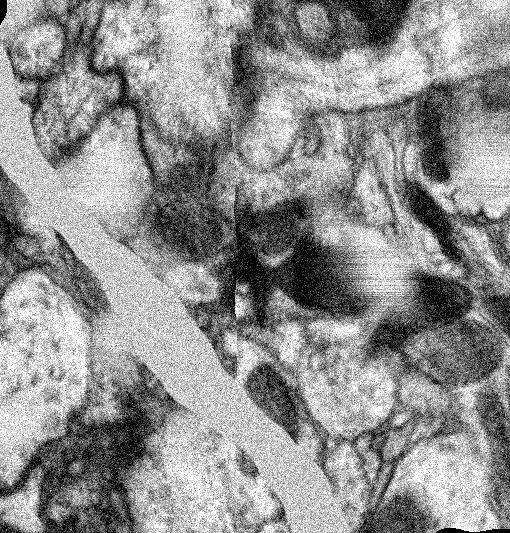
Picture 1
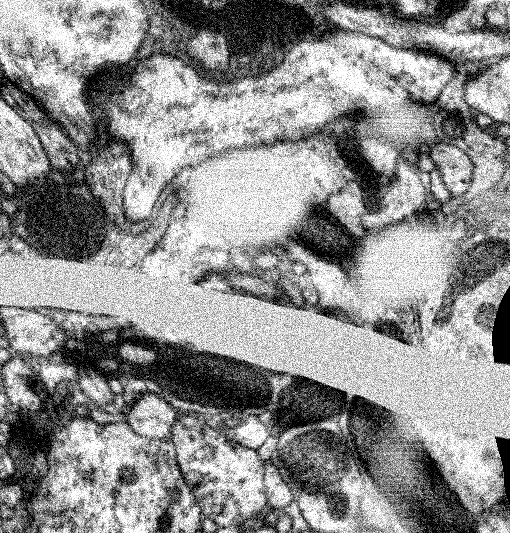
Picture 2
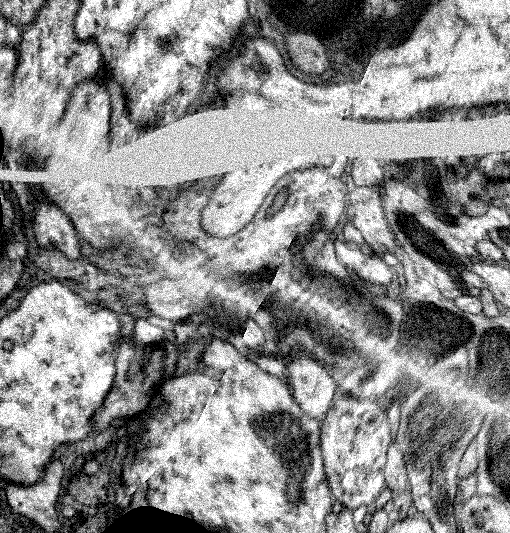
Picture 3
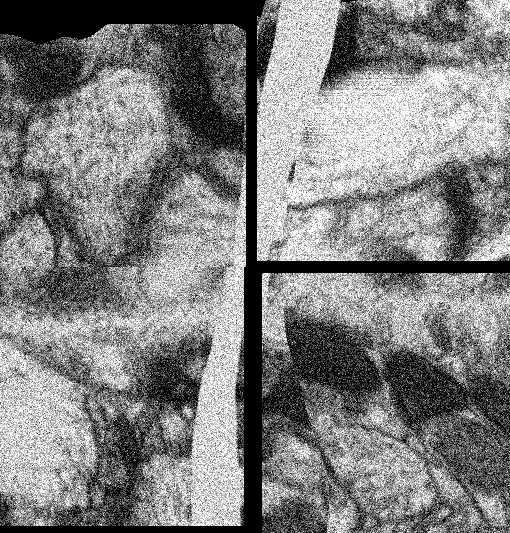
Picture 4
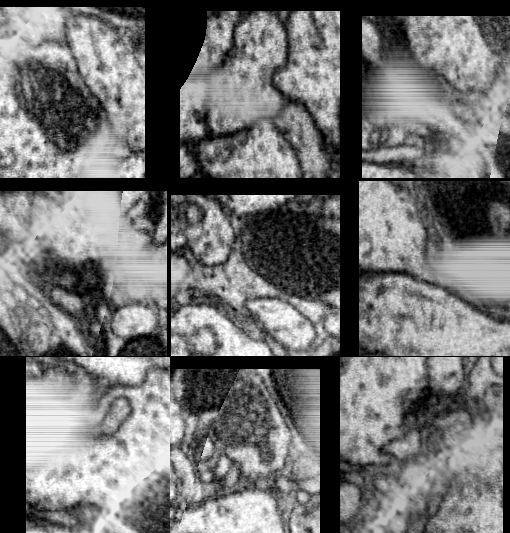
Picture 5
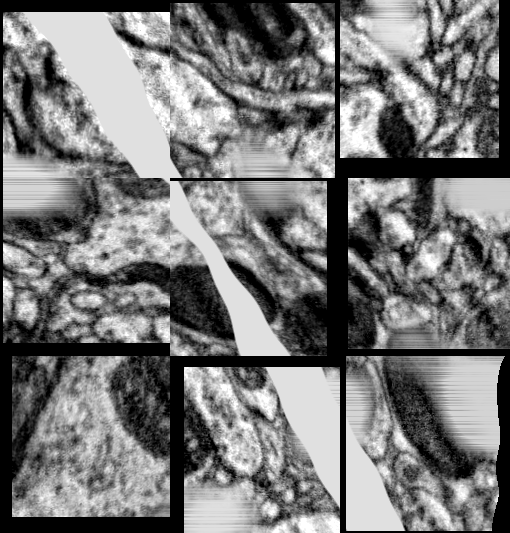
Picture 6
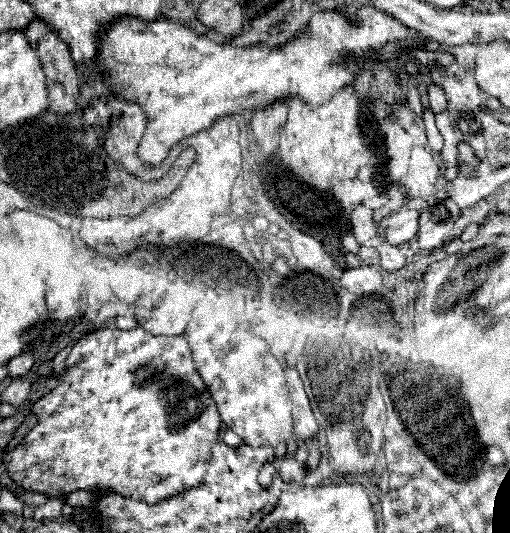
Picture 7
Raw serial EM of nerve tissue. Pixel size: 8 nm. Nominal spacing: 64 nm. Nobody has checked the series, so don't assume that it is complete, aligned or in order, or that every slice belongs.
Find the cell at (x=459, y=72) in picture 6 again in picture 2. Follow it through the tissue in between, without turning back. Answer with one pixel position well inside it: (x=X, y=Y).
(x=457, y=171)

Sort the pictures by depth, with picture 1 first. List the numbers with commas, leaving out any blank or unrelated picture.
1, 3, 4, 2, 7, 5, 6

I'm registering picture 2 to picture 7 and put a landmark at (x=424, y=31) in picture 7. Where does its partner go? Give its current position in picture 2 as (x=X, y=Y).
(x=409, y=51)

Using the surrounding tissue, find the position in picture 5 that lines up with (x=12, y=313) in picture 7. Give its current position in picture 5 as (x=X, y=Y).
(x=393, y=388)

